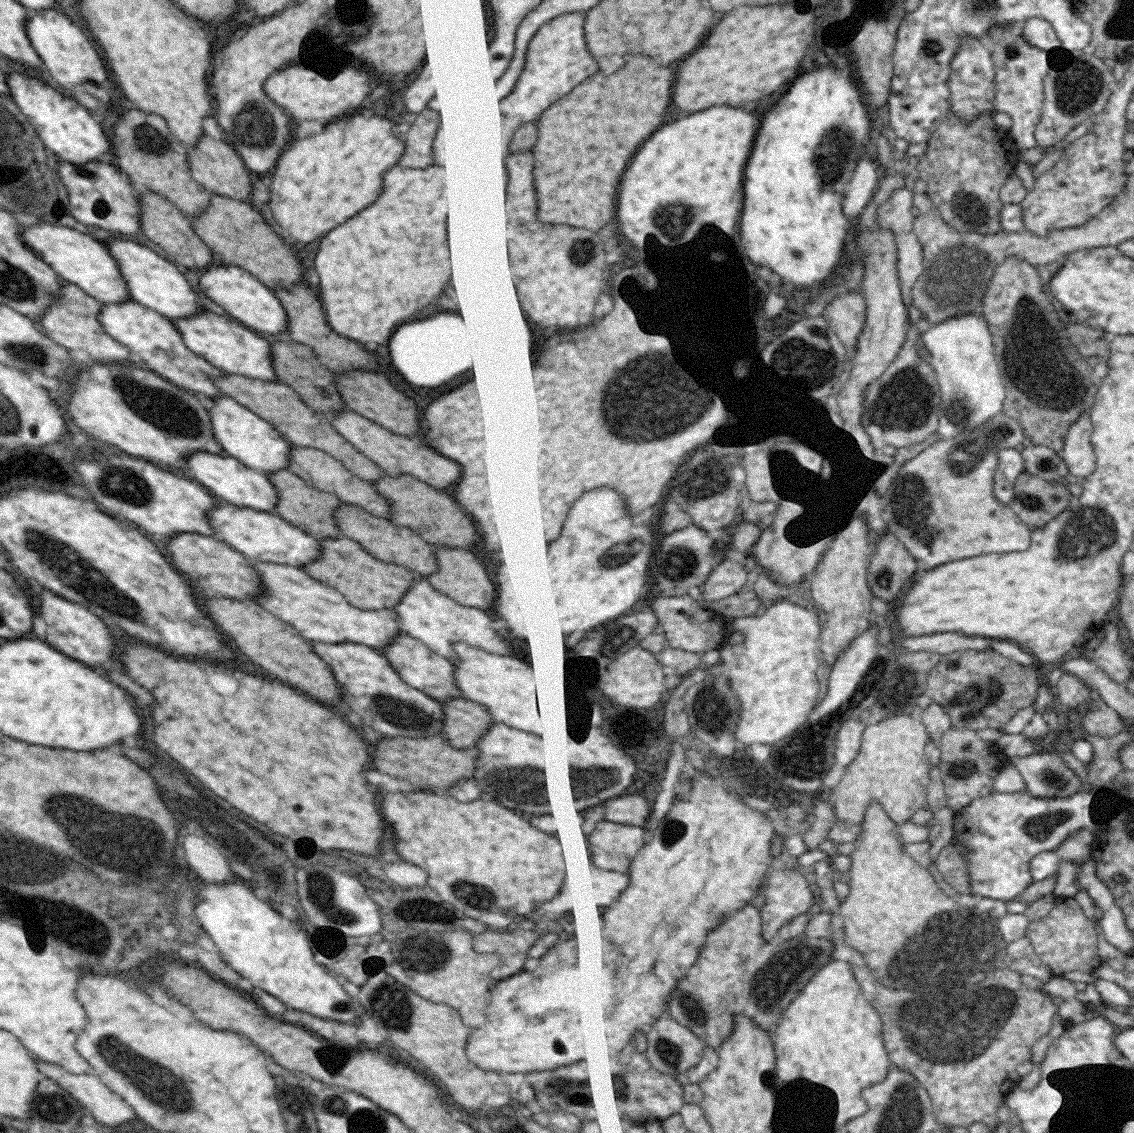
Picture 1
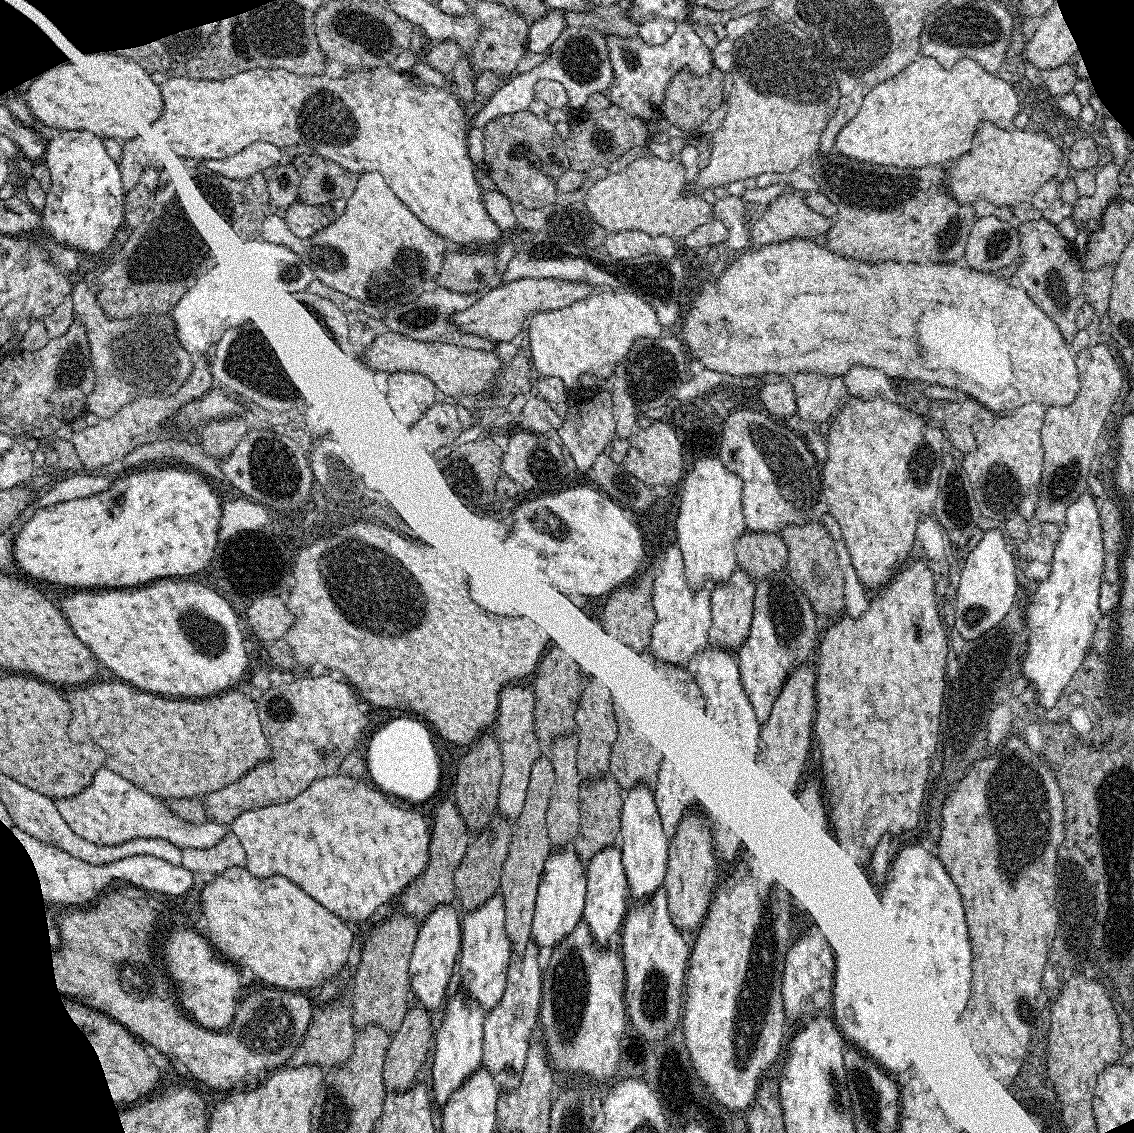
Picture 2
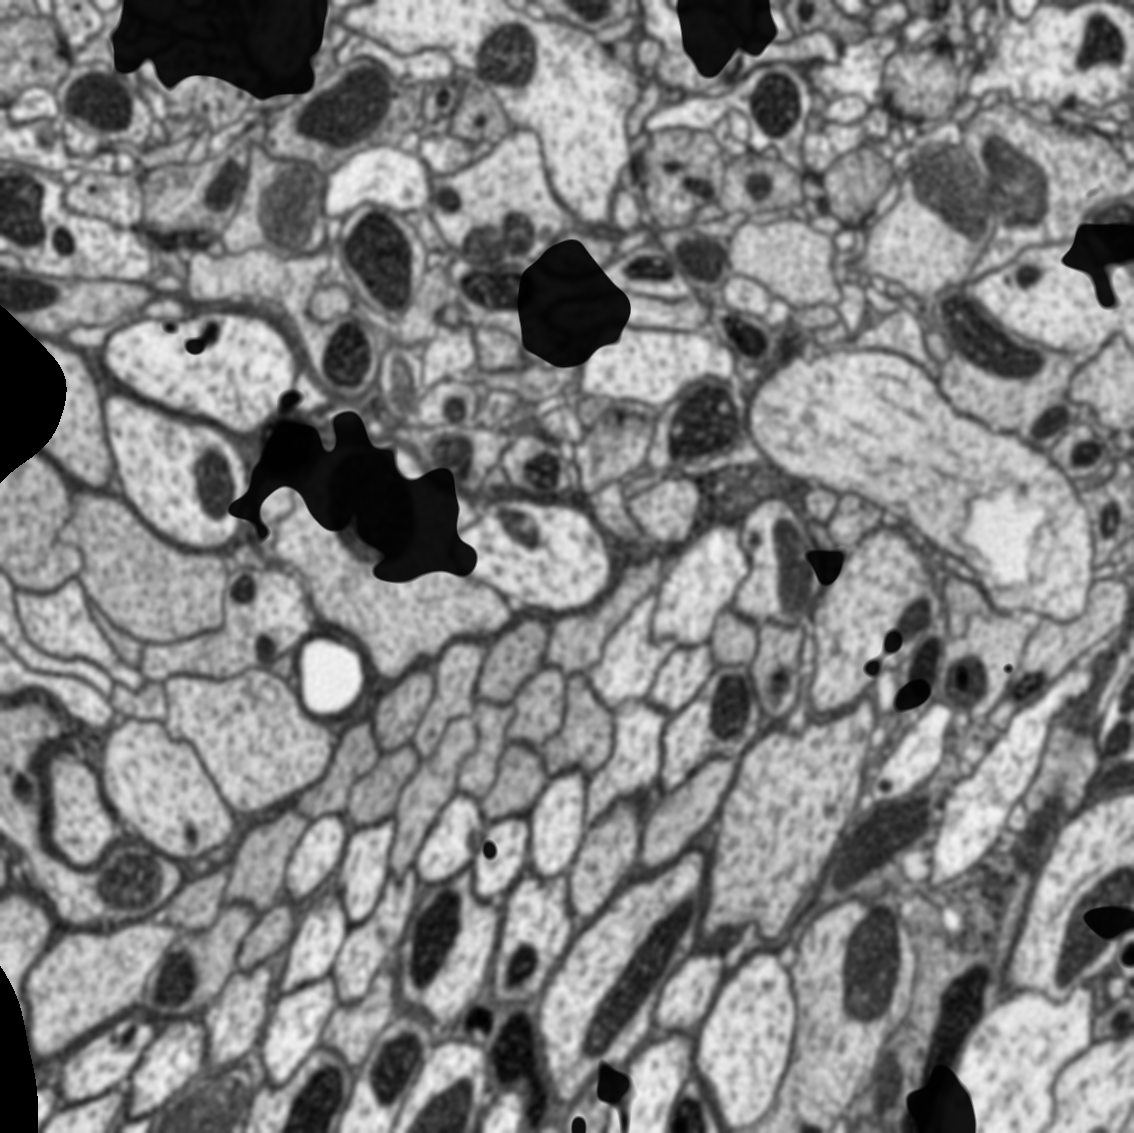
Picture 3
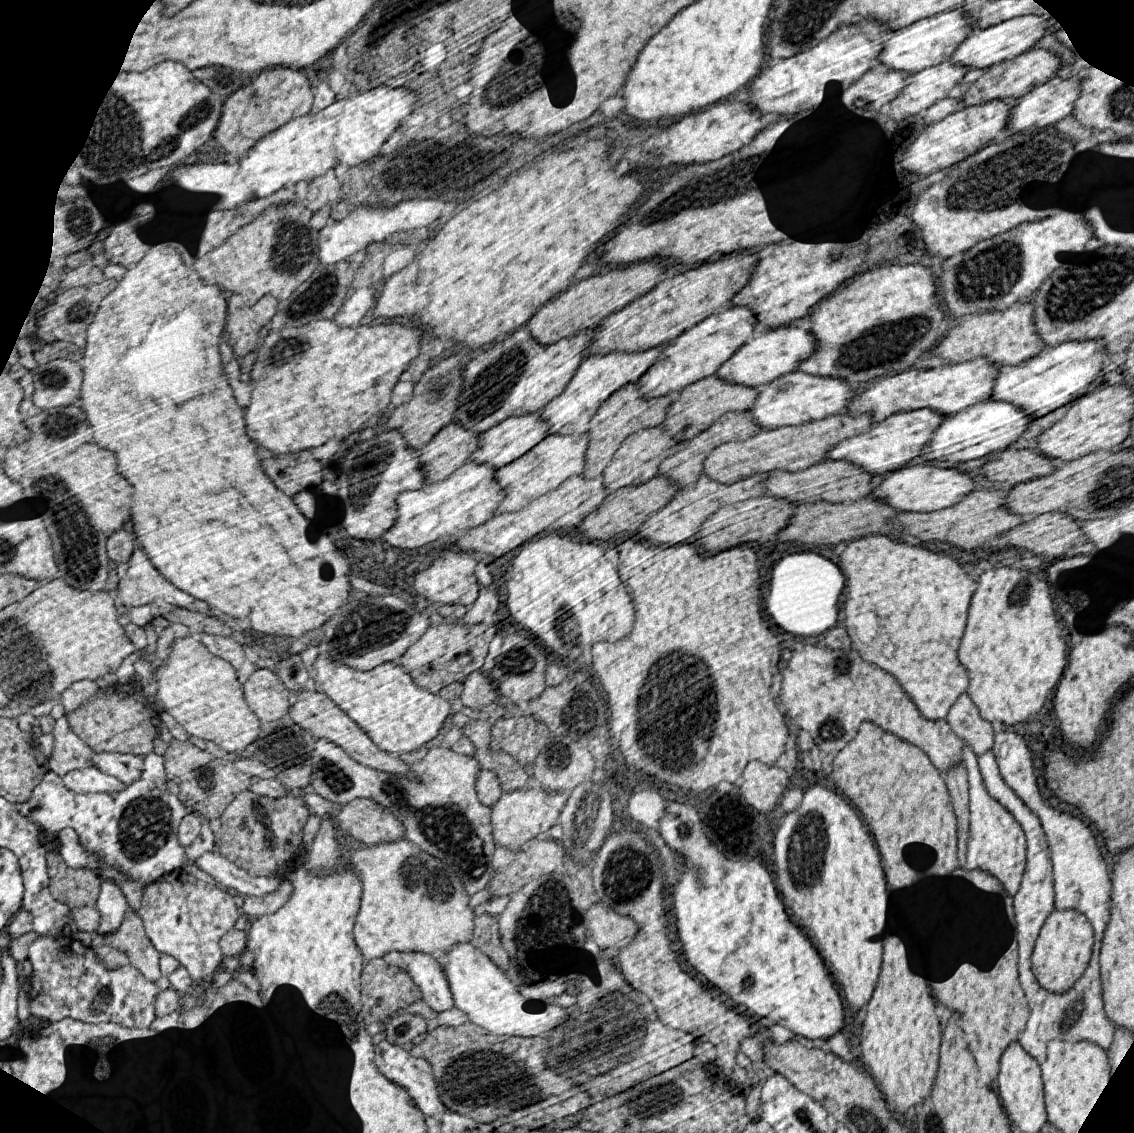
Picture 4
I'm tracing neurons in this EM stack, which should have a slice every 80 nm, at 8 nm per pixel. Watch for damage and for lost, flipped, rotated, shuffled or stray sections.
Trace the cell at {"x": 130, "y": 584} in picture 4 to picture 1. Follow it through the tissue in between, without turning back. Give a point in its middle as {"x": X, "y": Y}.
{"x": 787, "y": 897}

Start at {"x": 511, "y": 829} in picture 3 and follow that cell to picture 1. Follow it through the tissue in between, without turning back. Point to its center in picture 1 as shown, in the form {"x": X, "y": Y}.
{"x": 225, "y": 476}

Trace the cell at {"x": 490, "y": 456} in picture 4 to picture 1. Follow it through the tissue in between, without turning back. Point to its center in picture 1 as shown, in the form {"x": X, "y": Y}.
{"x": 430, "y": 673}

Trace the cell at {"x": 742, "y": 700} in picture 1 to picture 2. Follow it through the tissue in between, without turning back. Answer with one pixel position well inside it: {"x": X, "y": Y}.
{"x": 593, "y": 336}

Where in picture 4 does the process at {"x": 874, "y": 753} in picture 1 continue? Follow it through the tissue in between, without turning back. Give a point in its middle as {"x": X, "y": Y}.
{"x": 198, "y": 689}

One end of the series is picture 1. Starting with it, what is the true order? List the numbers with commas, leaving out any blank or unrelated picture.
1, 2, 3, 4

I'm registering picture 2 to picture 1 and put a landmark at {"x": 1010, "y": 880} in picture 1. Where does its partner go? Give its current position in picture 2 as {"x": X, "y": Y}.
{"x": 690, "y": 52}

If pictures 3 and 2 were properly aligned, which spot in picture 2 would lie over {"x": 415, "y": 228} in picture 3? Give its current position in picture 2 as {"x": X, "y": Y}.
{"x": 317, "y": 294}

